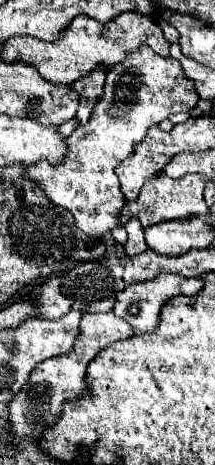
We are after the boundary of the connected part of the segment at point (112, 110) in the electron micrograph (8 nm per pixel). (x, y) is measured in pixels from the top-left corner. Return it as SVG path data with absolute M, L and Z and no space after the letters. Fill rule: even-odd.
M139 48L107 72L103 96L97 100L89 122L75 128L67 138L69 154L65 160L55 166L45 159L39 160L27 168L25 176L35 180L53 204L69 210L81 232L101 238L121 224L119 214L125 204L115 166L133 154L147 128L163 122L171 114L189 112L197 100L195 84L185 76L178 60L157 56L151 48Z

